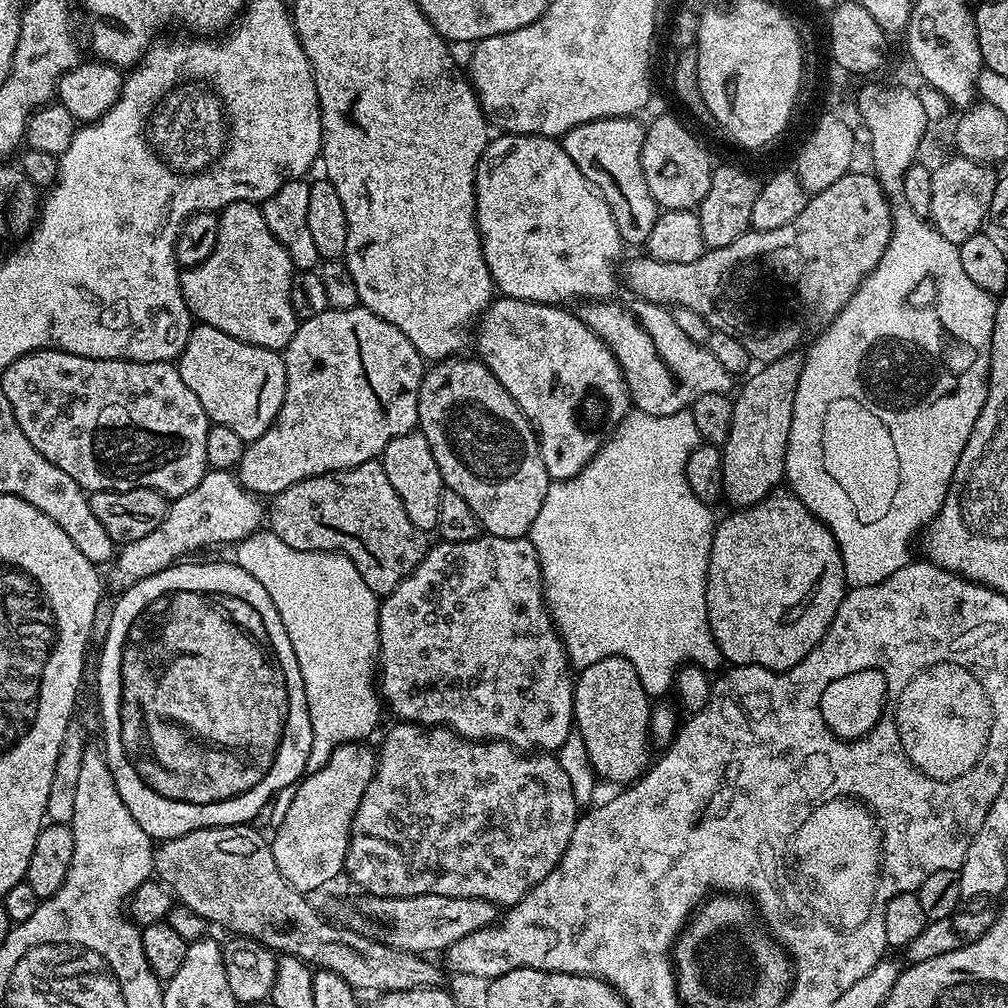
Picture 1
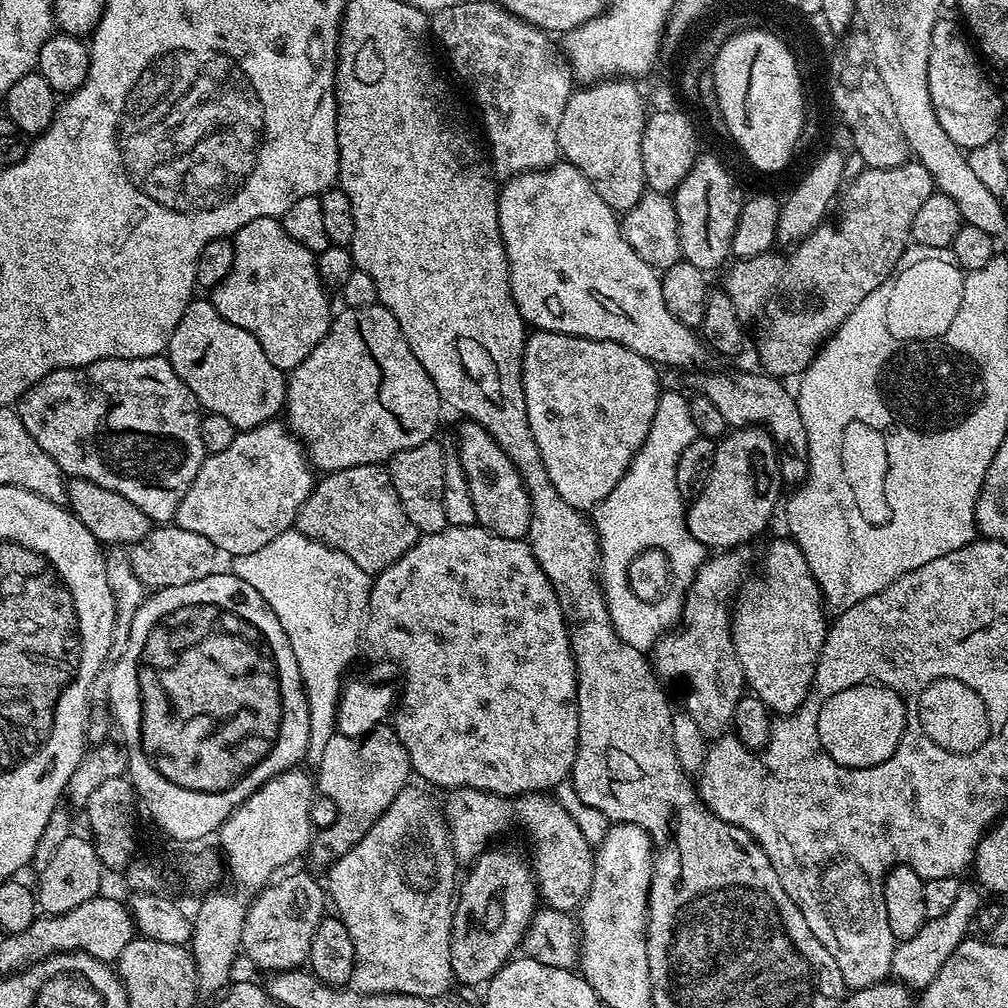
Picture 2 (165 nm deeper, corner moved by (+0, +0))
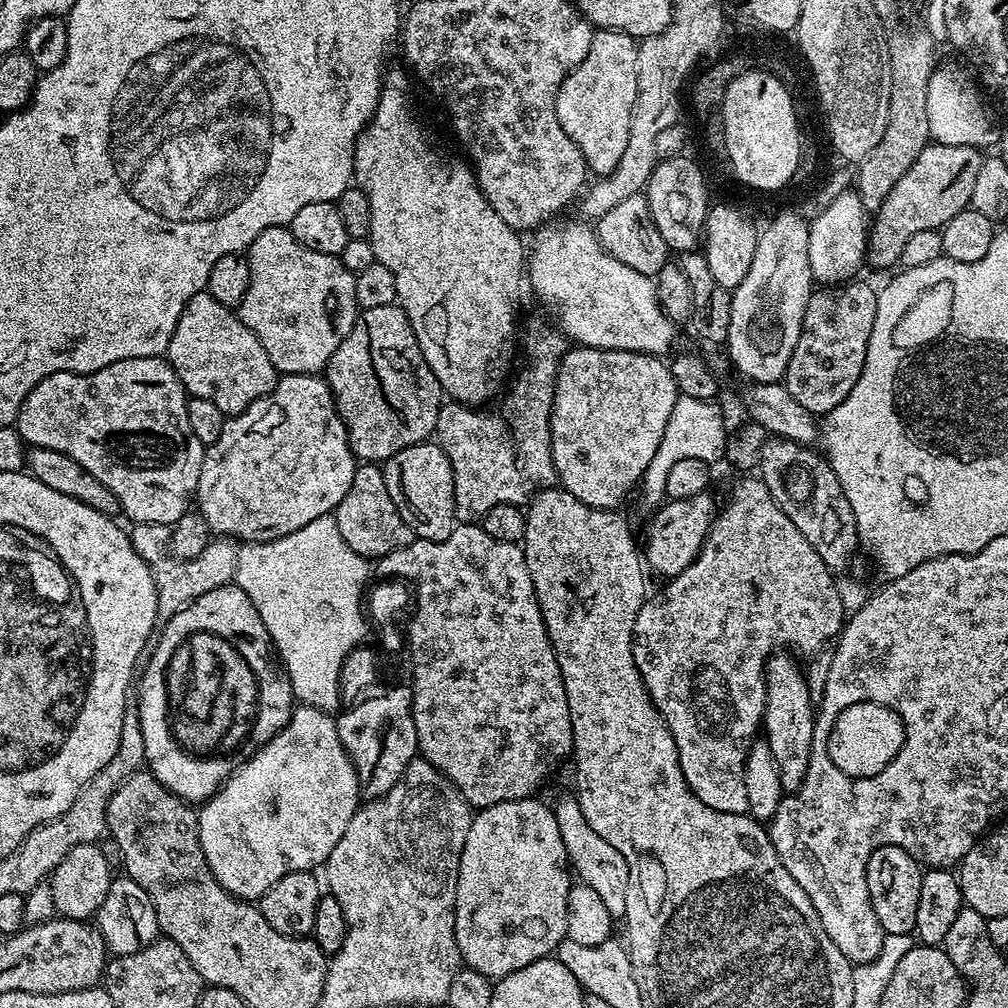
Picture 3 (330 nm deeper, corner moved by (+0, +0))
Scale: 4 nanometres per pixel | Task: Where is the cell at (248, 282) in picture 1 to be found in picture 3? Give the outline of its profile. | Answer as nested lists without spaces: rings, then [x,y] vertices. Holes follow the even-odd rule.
[[[284,226],[262,230],[246,249],[246,255],[250,262],[250,290],[246,290],[246,298],[239,306],[240,320],[260,339],[277,373],[323,373],[358,315],[354,298],[356,273],[346,270],[339,256],[306,250]]]

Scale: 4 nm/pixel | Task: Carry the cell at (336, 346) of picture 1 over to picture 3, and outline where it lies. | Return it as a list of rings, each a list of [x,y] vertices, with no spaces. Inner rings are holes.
[[[397,303],[366,308],[357,315],[350,334],[330,358],[326,379],[357,461],[389,460],[398,450],[423,444],[435,433],[442,389]]]

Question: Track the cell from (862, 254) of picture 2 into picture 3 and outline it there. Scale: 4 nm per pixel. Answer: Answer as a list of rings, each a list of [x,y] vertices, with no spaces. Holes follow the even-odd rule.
[[[930,142],[922,154],[918,154],[910,170],[894,182],[890,194],[886,194],[882,206],[875,212],[867,233],[867,263],[876,268],[895,265],[902,254],[902,246],[906,246],[910,237],[922,230],[943,228],[950,218],[954,218],[954,214],[969,207],[974,182],[984,159],[979,148]]]

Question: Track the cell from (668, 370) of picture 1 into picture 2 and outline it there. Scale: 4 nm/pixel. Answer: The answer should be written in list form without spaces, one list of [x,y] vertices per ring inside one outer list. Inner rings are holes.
[[[763,371],[736,372],[727,376],[716,372],[704,380],[702,394],[722,410],[729,429],[763,426],[772,435],[784,457],[780,462],[780,478],[785,485],[799,486],[808,479],[808,439],[806,426],[802,426],[802,414],[798,414],[795,395],[783,388],[781,381]],[[788,455],[788,456],[787,456]]]

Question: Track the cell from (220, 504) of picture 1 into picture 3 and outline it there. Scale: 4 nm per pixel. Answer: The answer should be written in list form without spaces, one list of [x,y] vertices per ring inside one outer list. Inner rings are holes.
[[[320,374],[281,375],[270,394],[250,402],[244,412],[225,419],[218,442],[205,447],[194,504],[217,537],[250,544],[270,542],[286,538],[286,534],[294,534],[302,526],[310,526],[314,518],[335,513],[338,502],[350,490],[350,482],[354,482],[357,467],[348,431],[338,414],[327,379]]]

